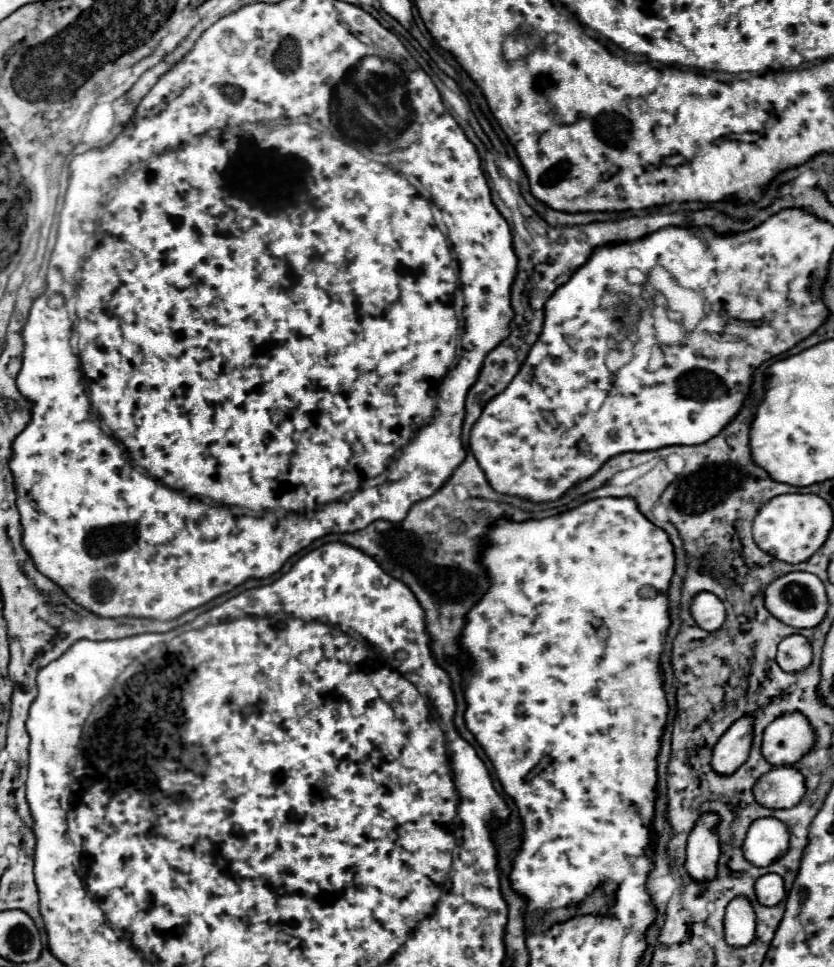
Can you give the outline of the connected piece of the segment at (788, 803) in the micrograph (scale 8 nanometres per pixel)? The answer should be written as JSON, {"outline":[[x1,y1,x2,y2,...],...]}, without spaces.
{"outline":[[791,766,769,770,753,786,755,800,765,808,793,808,803,794,805,778]]}

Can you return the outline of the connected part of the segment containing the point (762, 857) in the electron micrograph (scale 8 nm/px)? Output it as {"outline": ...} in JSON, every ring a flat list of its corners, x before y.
{"outline":[[761,818,751,824,743,840,743,858,753,866,769,866,789,848,789,832,785,824,773,818]]}

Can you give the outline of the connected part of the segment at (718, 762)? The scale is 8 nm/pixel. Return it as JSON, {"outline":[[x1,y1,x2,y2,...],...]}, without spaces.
{"outline":[[743,716,719,738,711,756,711,768,719,776,731,776,747,760,751,748,751,734,753,720,749,720,749,716]]}

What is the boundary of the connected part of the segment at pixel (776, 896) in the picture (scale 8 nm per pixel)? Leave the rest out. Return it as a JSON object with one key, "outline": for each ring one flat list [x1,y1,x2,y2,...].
{"outline":[[765,874,755,882,757,902,763,906,775,906,785,898,783,880,777,874]]}

